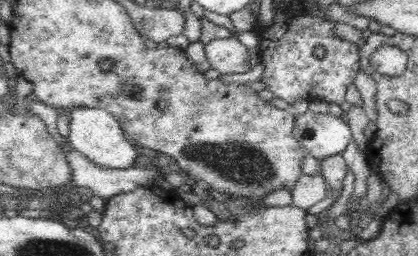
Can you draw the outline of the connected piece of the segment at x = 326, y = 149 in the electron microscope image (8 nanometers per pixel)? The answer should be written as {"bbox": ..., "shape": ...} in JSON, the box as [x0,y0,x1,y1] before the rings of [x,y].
{"bbox":[292,111,352,160],"shape":[[[313,111],[296,114],[292,135],[319,160],[342,153],[352,141],[352,130],[343,117]]]}

